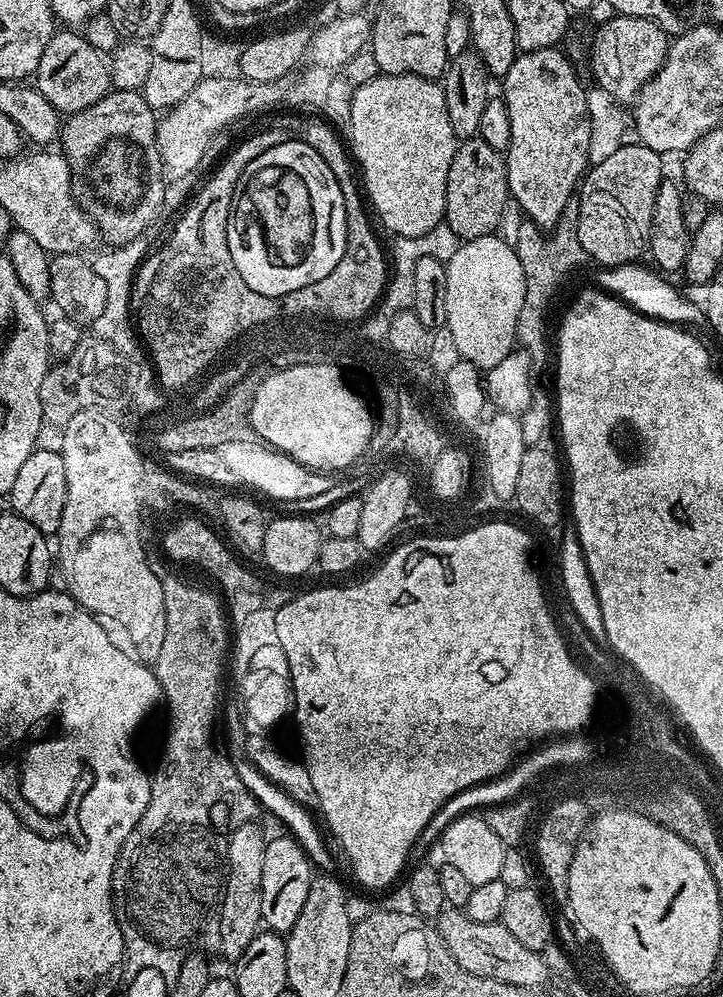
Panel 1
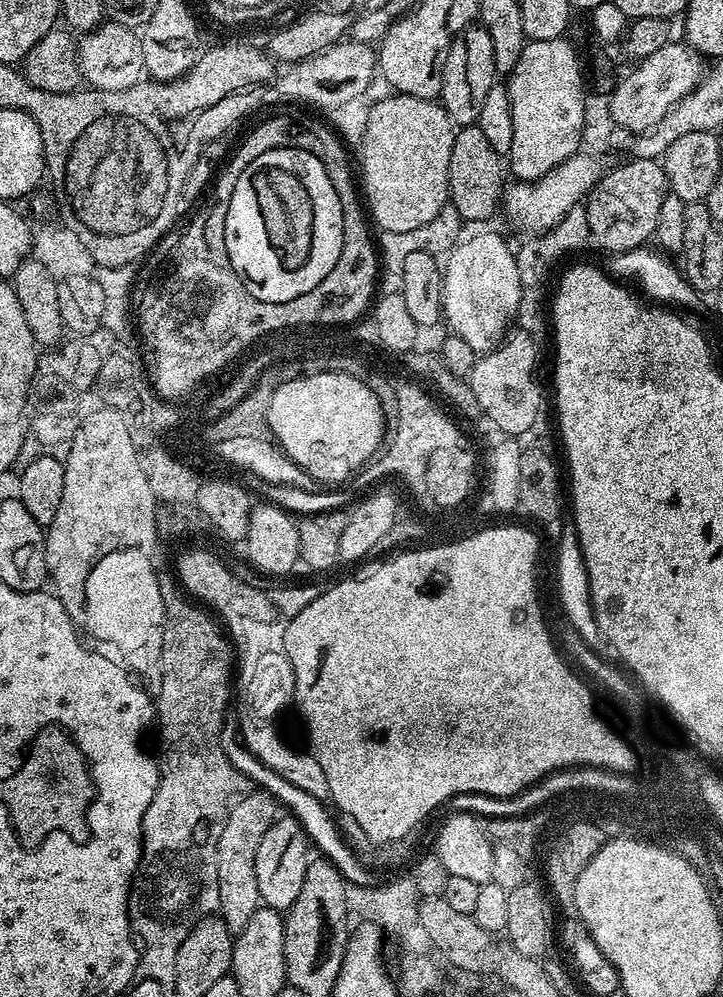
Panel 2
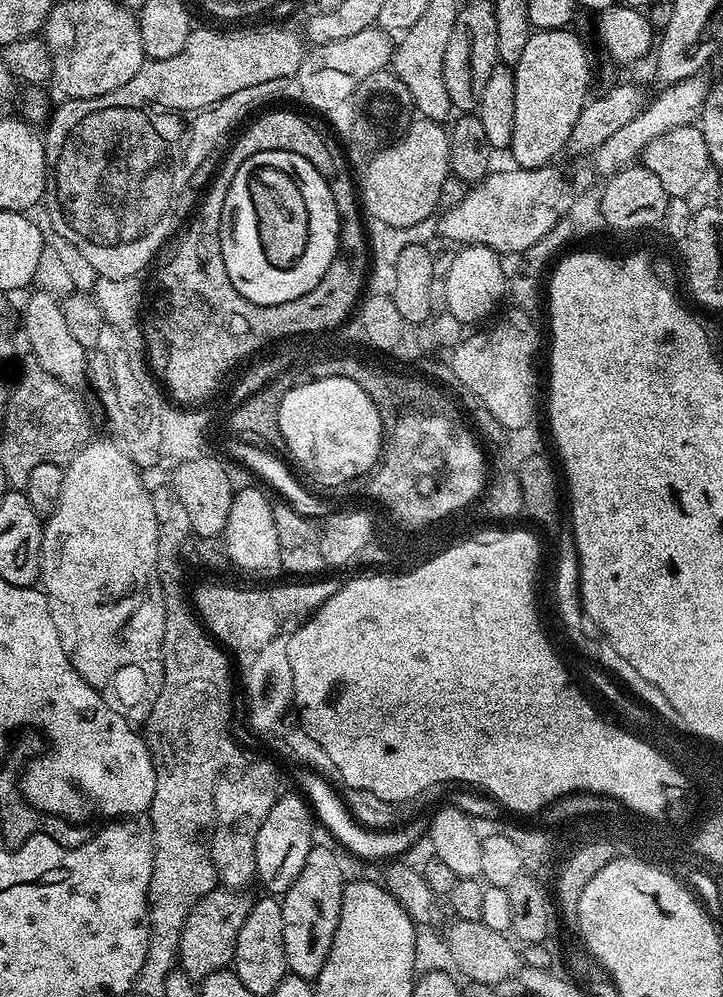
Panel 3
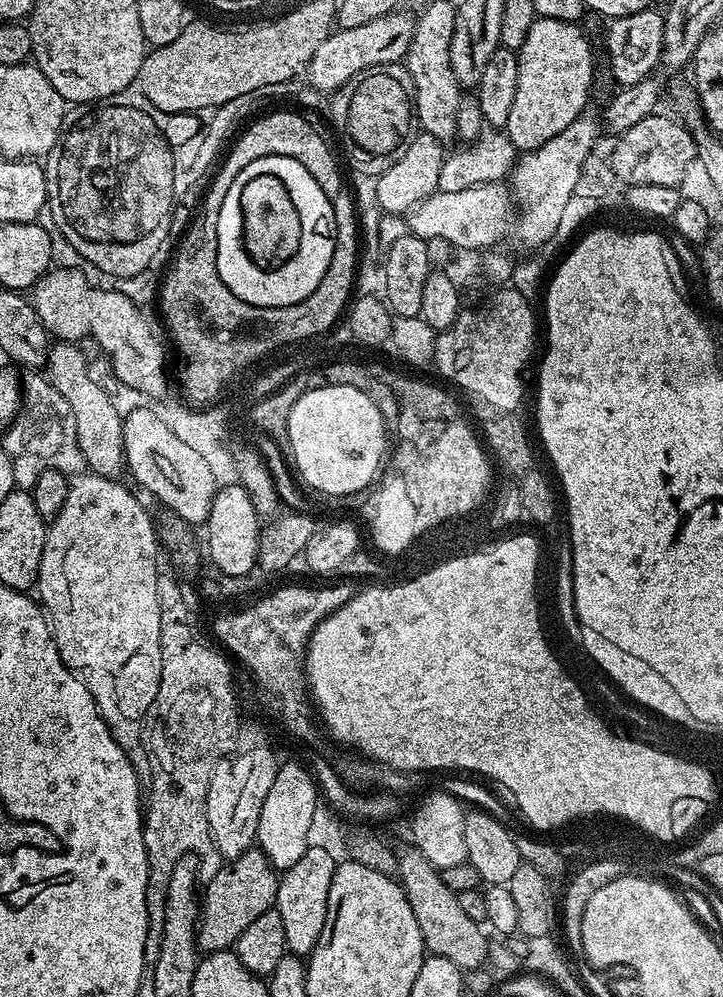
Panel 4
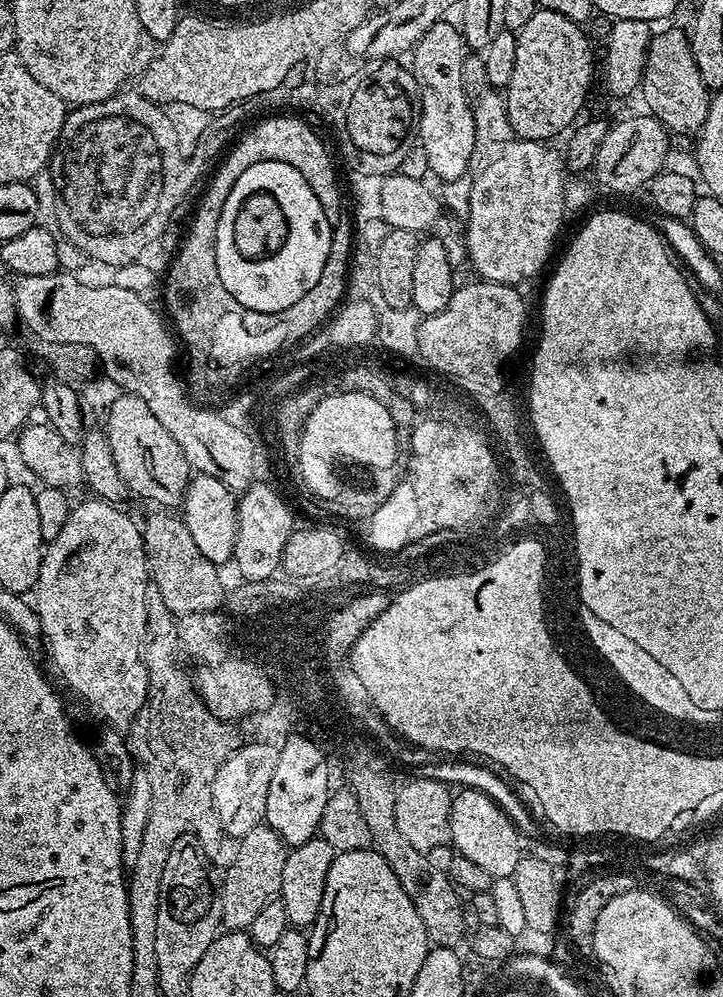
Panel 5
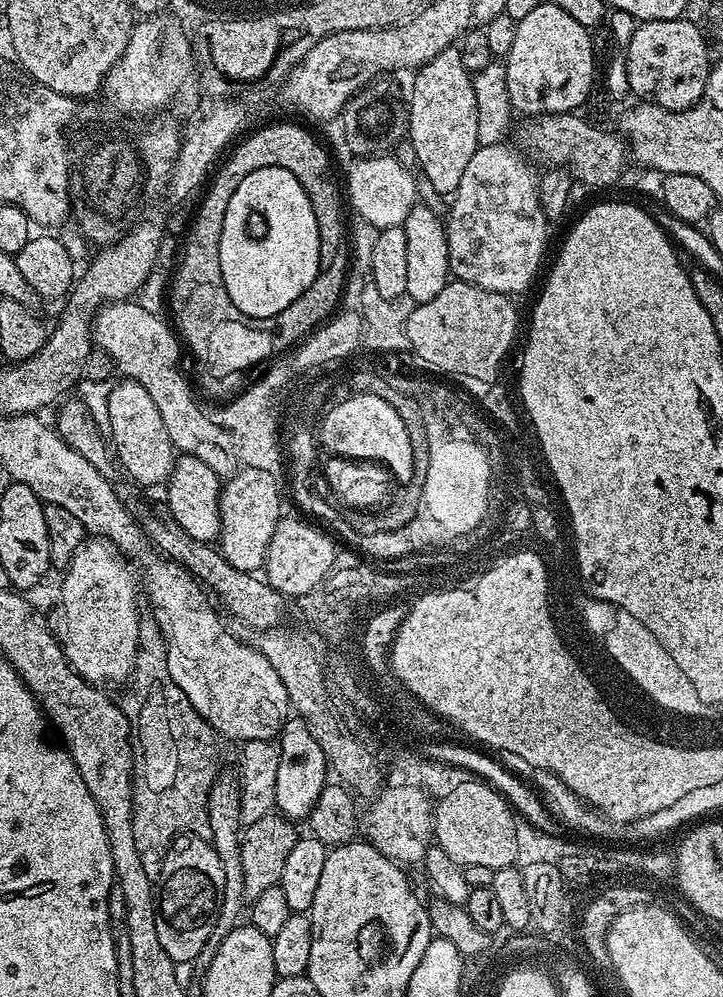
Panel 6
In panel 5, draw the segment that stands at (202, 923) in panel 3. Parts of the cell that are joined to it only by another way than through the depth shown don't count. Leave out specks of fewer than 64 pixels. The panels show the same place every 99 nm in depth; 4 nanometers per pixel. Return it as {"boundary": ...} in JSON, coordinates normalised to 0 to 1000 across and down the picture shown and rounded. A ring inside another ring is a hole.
{"boundary":[[[369,826],[351,828],[340,838],[331,840],[326,857],[320,865],[308,883],[306,884],[306,928],[314,934],[342,934],[351,920],[368,909],[368,905],[380,902],[389,893],[391,870],[398,860],[398,849],[389,839]]]}

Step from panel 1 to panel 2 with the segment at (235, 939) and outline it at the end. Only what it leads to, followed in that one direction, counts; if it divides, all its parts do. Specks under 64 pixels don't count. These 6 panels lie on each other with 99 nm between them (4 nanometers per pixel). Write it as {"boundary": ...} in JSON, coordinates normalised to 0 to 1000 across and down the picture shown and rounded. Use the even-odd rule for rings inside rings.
{"boundary":[[[349,792],[322,805],[315,811],[313,828],[307,828],[299,854],[304,898],[302,919],[321,937],[336,933],[340,925],[346,925],[346,921],[351,921],[362,909],[357,881],[351,877],[351,861],[357,857],[357,845],[362,845],[362,837],[368,837],[368,832],[373,832],[376,825],[385,821],[382,811],[385,805],[380,799],[368,793]]]}

